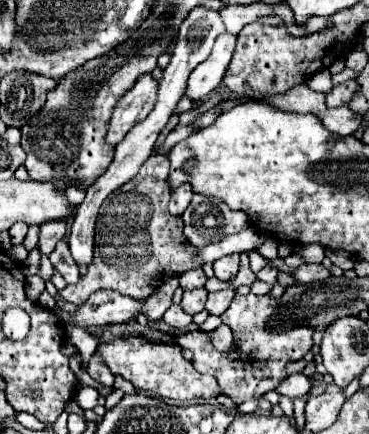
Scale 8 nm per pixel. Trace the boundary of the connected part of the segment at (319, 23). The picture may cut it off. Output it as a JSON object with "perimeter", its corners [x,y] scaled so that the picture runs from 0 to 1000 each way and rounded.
{"perimeter":[[[848,37],[837,41],[832,51],[821,51],[816,60],[827,65],[827,69],[837,69],[840,74],[856,74],[883,65],[897,55],[897,44],[889,39],[870,39],[870,37]]]}

